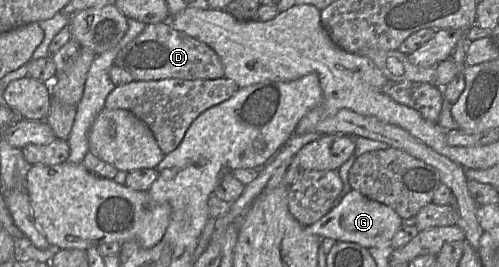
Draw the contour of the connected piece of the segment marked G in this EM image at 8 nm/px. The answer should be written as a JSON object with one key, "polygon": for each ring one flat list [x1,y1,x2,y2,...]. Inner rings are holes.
{"polygon":[[350,190,330,212,312,225,304,226,310,234,336,242,352,242,365,248,391,244,402,225,402,218,390,207,369,200,355,190]]}

